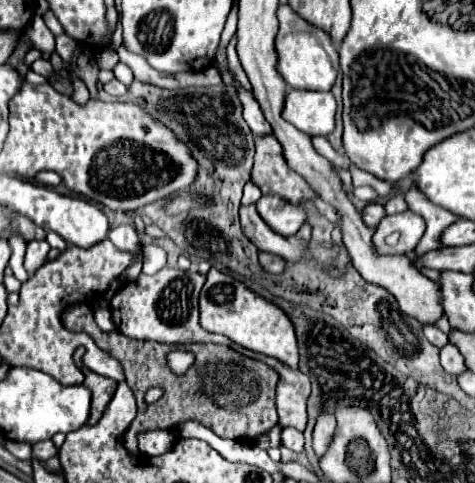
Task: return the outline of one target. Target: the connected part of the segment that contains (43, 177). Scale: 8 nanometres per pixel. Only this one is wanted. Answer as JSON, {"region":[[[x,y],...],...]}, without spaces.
{"region":[[[39,172],[39,174],[35,176],[35,182],[43,184],[43,186],[51,186],[51,188],[55,188],[55,186],[61,184],[61,176],[55,174],[55,172]]]}

